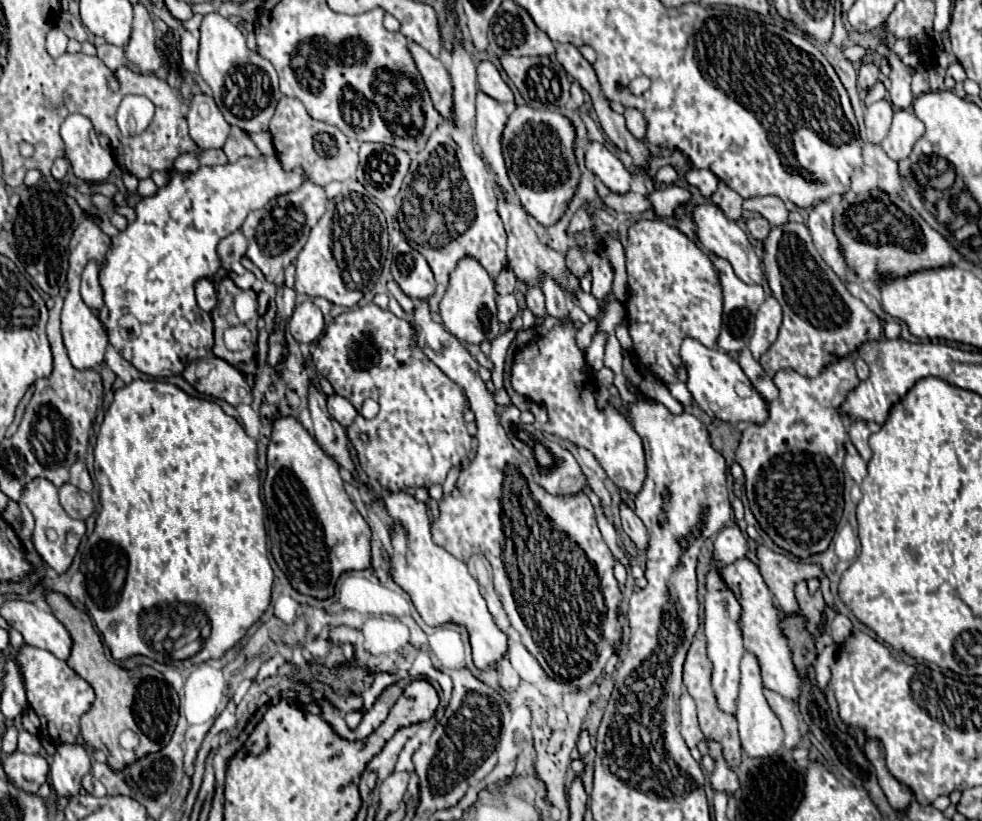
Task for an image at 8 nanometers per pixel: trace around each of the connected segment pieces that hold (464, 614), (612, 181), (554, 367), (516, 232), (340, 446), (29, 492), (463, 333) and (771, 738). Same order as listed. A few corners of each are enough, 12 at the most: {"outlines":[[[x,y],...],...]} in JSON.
{"outlines":[[[378,492],[394,518],[392,578],[428,626],[468,630],[488,670],[508,654],[464,562],[430,538],[406,492]],[[600,142],[586,150],[586,168],[612,192],[630,190],[632,172]],[[574,326],[530,340],[512,388],[544,404],[544,430],[590,450],[608,478],[638,494],[640,436],[596,380]],[[500,190],[498,212],[508,232],[508,266],[524,284],[548,274],[562,290],[580,280],[538,238],[528,214]],[[310,386],[310,414],[322,450],[356,474],[346,430],[326,410],[326,394]],[[34,478],[22,502],[36,520],[32,542],[64,574],[86,532],[64,514],[58,488]],[[474,258],[460,260],[440,302],[446,330],[482,344],[500,334],[498,294]],[[752,654],[740,662],[736,720],[750,758],[774,756],[784,742],[762,694]]]}

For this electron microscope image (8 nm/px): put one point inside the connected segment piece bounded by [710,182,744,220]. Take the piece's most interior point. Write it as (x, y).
(730, 202)

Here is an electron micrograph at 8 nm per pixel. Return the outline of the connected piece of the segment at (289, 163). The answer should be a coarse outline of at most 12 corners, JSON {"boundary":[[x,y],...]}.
{"boundary":[[284,96],[270,120],[282,168],[348,180],[360,144]]}

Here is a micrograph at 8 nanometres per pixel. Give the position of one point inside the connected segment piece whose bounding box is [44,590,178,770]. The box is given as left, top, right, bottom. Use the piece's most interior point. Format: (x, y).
(140, 699)

